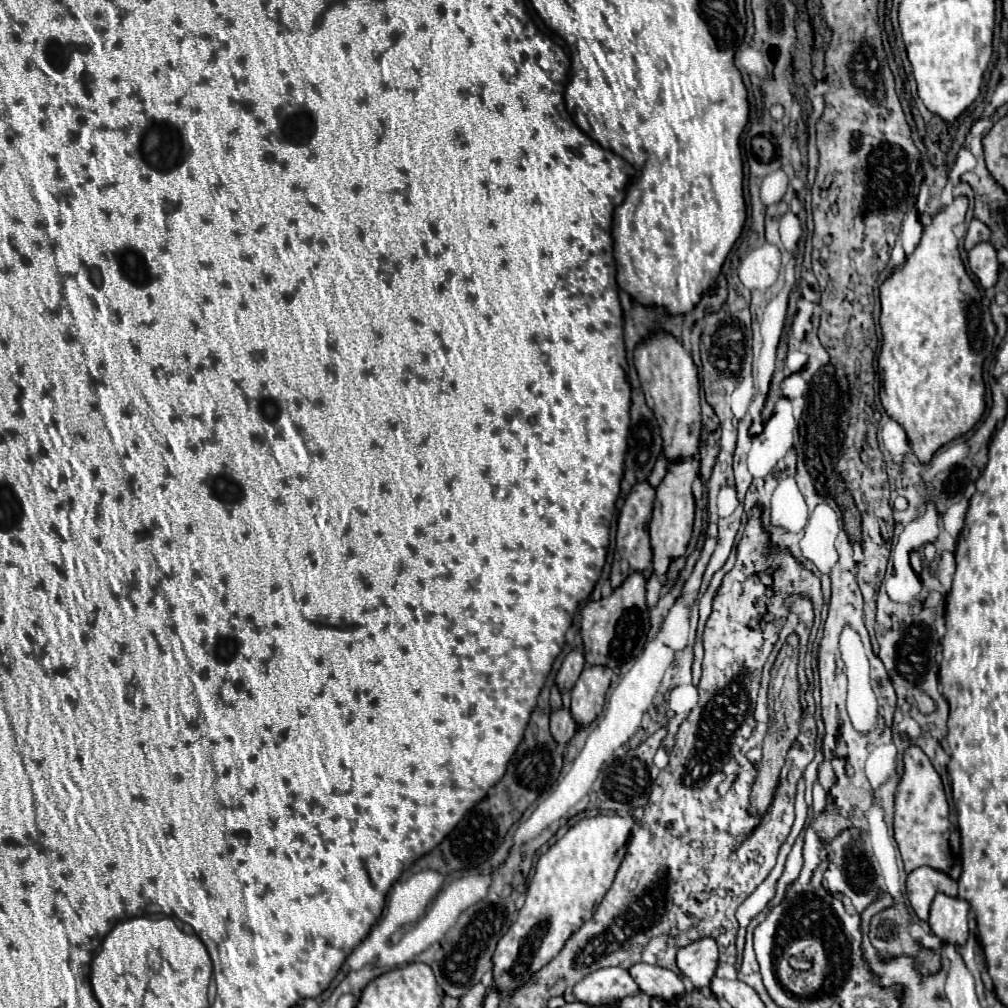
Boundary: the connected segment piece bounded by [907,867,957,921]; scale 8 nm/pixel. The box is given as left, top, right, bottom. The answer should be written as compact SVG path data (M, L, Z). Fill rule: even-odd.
M919 867L907 877L907 897L909 903L915 911L915 915L923 921L929 917L929 907L933 903L933 897L939 893L957 895L957 881L953 881L949 875L929 869L929 867Z

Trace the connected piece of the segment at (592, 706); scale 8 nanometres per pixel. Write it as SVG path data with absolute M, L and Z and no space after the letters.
M585 667L571 691L571 715L577 727L585 727L603 711L605 693L611 685L607 667Z

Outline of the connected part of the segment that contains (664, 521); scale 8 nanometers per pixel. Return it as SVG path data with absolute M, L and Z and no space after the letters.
M683 461L677 465L667 467L667 475L657 487L657 499L653 505L653 517L649 523L649 537L651 537L651 549L653 549L653 569L661 577L661 581L667 581L669 565L685 555L685 549L689 545L691 533L693 533L693 511L695 511L695 499L693 499L693 479L699 473L699 461Z

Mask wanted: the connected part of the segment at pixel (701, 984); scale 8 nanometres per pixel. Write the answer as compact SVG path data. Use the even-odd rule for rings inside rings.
M703 937L677 953L677 967L693 983L695 989L709 987L717 969L717 943Z

